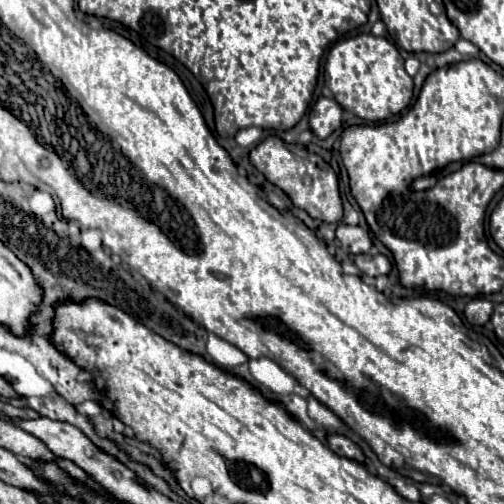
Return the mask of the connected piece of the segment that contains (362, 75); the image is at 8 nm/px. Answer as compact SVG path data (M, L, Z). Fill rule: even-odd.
M361 33L337 41L327 55L325 79L335 101L365 121L385 121L401 113L413 97L413 79L407 75L397 47L385 37Z

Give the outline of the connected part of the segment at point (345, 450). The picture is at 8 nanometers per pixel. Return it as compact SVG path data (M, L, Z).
M329 433L329 435L327 435L327 445L329 445L331 451L335 451L337 455L343 455L343 457L347 457L347 459L355 459L355 461L359 461L359 463L365 461L363 451L361 451L351 439L347 439L347 437L339 435L339 433Z

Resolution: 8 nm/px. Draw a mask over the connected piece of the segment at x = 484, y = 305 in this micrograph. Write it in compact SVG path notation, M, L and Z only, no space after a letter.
M471 299L467 305L465 305L465 319L471 323L471 325L485 325L489 319L491 319L491 313L493 313L493 303L487 301L487 299Z

